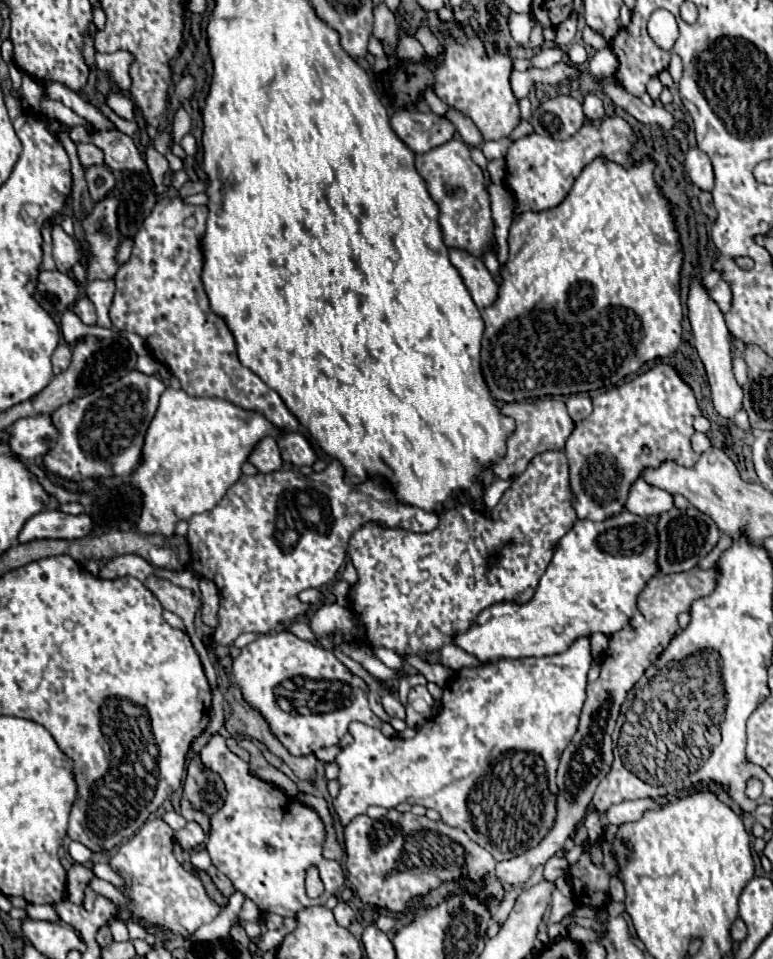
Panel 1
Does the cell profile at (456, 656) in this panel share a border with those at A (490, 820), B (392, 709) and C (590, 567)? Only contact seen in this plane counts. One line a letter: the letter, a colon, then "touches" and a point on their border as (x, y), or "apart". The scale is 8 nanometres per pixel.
A: touches (470, 667)
B: apart
C: touches (468, 652)

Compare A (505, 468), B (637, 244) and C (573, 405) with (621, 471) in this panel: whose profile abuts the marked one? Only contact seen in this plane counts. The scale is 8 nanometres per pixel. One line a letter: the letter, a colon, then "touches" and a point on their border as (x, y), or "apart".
A: touches (568, 436)
B: touches (616, 385)
C: touches (589, 413)

